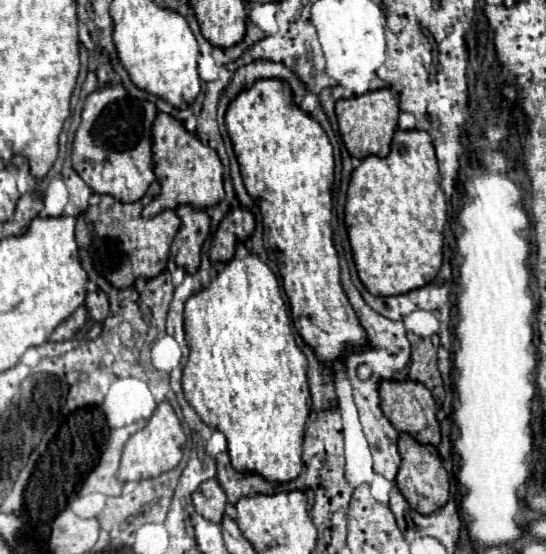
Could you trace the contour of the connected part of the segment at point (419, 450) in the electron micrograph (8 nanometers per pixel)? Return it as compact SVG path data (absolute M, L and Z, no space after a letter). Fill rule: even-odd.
M401 433L399 437L399 453L401 453L401 467L397 473L397 485L409 505L421 513L431 515L441 509L449 499L449 475L441 463L441 457L433 445L421 445L411 435Z

